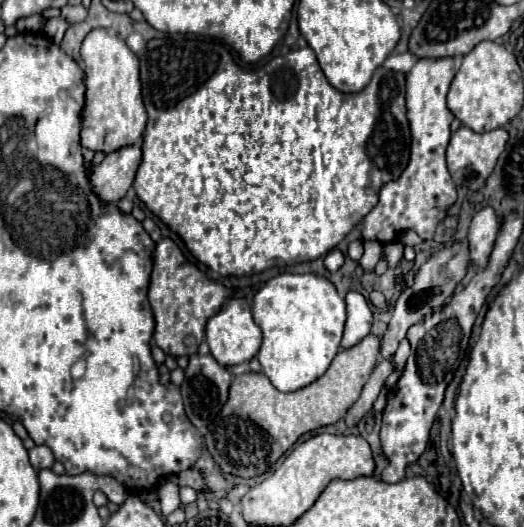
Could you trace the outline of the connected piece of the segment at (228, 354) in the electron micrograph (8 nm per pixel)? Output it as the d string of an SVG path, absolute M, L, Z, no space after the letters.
M231 298L223 304L223 308L211 316L207 320L207 326L205 326L205 340L211 348L211 354L213 358L223 364L223 366L235 366L235 364L241 364L241 362L249 362L259 346L261 346L261 328L253 322L253 316L251 316L251 308L247 304L245 298Z

